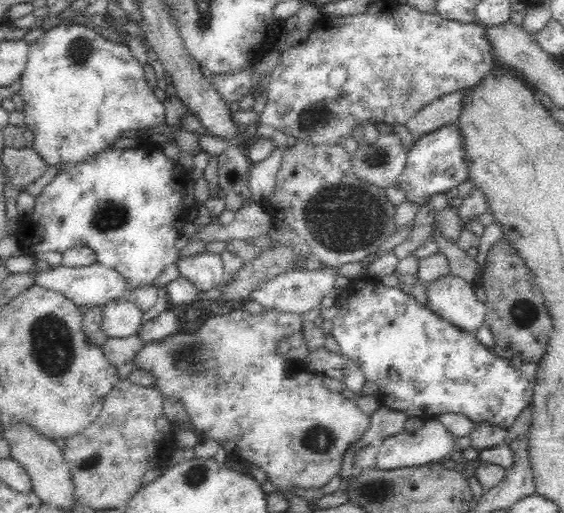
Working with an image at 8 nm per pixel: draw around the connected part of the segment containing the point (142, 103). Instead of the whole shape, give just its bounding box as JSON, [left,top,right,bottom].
[18,21,166,167]

